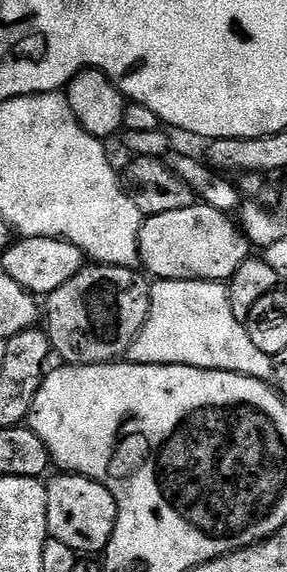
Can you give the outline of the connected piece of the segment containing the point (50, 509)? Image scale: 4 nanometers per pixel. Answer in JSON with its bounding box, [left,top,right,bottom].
[47,472,117,555]

